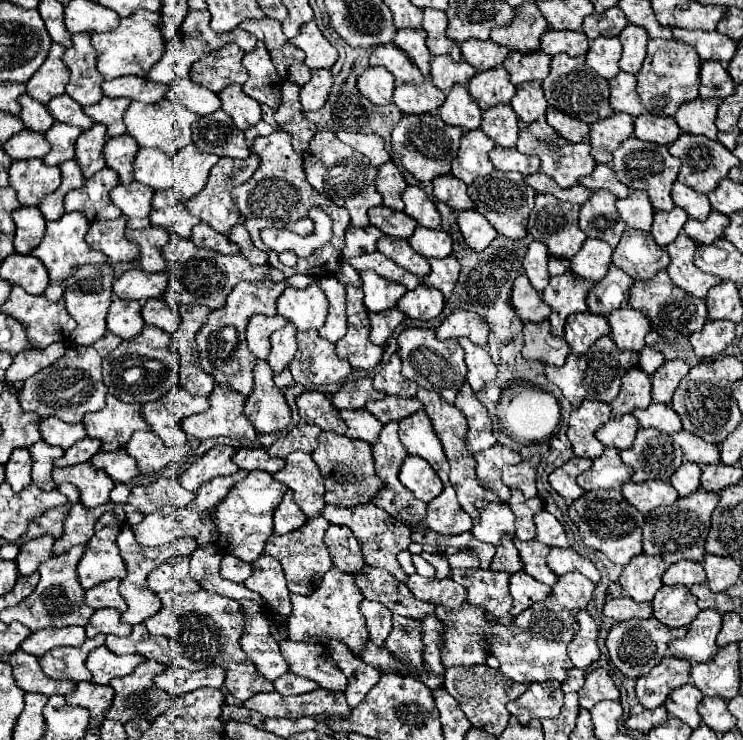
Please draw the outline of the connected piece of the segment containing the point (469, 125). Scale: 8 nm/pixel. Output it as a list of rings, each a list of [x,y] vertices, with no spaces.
[[[453,86],[447,94],[445,102],[439,108],[441,120],[453,126],[461,126],[463,130],[475,130],[481,126],[481,108],[471,98],[465,86]]]

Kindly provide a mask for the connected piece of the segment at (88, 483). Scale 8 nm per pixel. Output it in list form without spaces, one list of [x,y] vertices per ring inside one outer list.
[[[91,462],[87,464],[75,464],[65,468],[53,470],[53,480],[59,484],[71,482],[81,492],[81,502],[85,508],[95,508],[109,502],[109,492],[113,490],[115,482],[103,472],[93,468]]]

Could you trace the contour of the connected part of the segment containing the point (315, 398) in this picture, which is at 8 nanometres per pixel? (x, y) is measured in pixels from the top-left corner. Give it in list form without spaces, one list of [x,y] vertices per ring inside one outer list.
[[[315,390],[303,392],[297,398],[297,408],[299,408],[299,416],[305,422],[315,424],[321,430],[331,430],[335,434],[345,434],[345,430],[347,430],[345,422],[339,418],[339,410],[321,392],[315,392]]]

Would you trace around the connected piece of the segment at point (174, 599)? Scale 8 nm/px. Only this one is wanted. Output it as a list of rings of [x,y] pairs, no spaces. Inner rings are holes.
[[[199,590],[197,594],[187,596],[161,592],[159,598],[163,600],[161,610],[155,616],[147,618],[143,624],[147,626],[149,634],[169,636],[171,640],[179,640],[183,646],[187,646],[187,650],[183,650],[183,656],[179,658],[179,666],[187,670],[201,670],[211,664],[221,666],[227,672],[227,690],[241,702],[259,692],[273,690],[273,682],[263,678],[263,674],[255,668],[255,664],[239,644],[247,616],[243,614],[243,608],[237,600],[219,596],[209,590]]]

